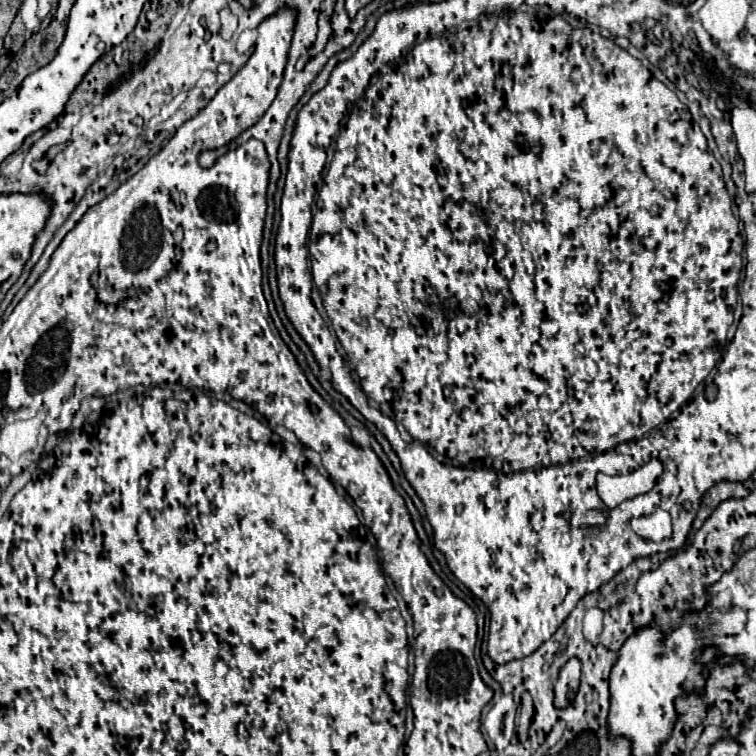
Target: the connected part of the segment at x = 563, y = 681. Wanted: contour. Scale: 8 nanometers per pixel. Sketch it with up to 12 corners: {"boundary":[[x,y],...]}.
{"boundary":[[571,658],[555,682],[555,706],[567,708],[581,676],[579,658]]}

